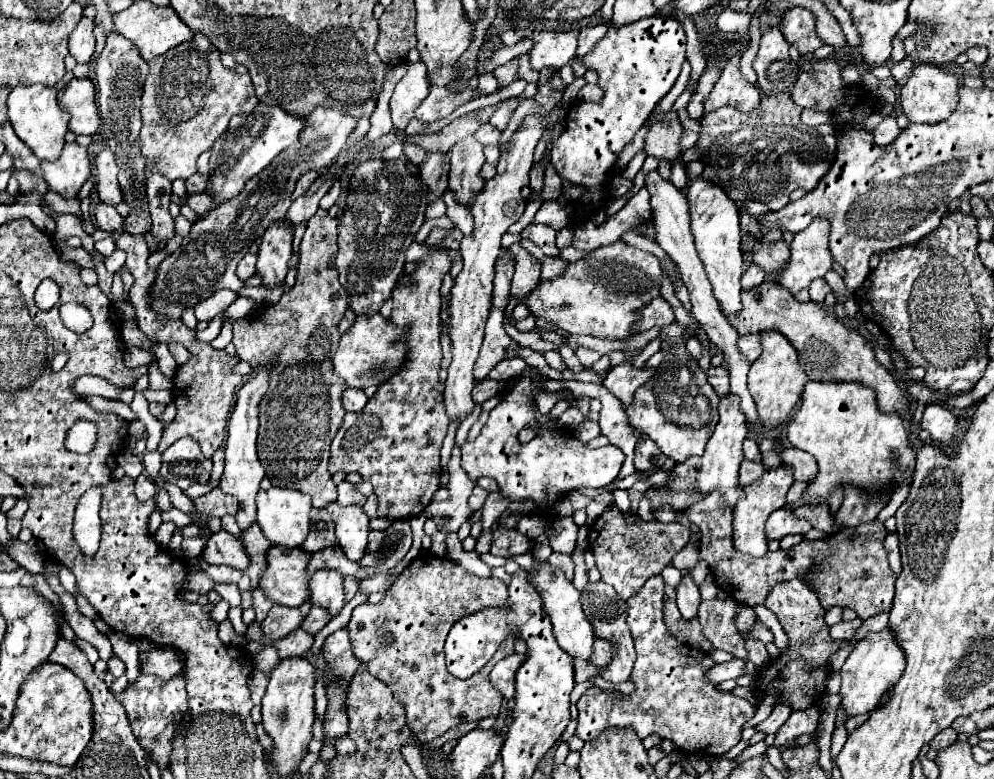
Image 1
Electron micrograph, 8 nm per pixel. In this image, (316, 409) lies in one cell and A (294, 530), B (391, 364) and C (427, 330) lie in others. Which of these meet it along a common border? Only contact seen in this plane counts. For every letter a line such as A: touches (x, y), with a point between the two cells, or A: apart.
A: touches (296, 489)
B: touches (333, 364)
C: touches (332, 441)

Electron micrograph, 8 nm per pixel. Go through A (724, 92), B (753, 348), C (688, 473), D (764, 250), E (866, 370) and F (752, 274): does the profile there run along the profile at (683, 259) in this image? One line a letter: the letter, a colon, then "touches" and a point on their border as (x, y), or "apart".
A: apart
B: touches (741, 352)
C: touches (742, 410)
D: apart
E: touches (732, 326)
F: apart

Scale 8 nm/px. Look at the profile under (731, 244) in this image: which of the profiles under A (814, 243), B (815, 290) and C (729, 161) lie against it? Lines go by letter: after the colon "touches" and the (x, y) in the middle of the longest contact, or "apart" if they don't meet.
A: apart
B: apart
C: touches (720, 188)

